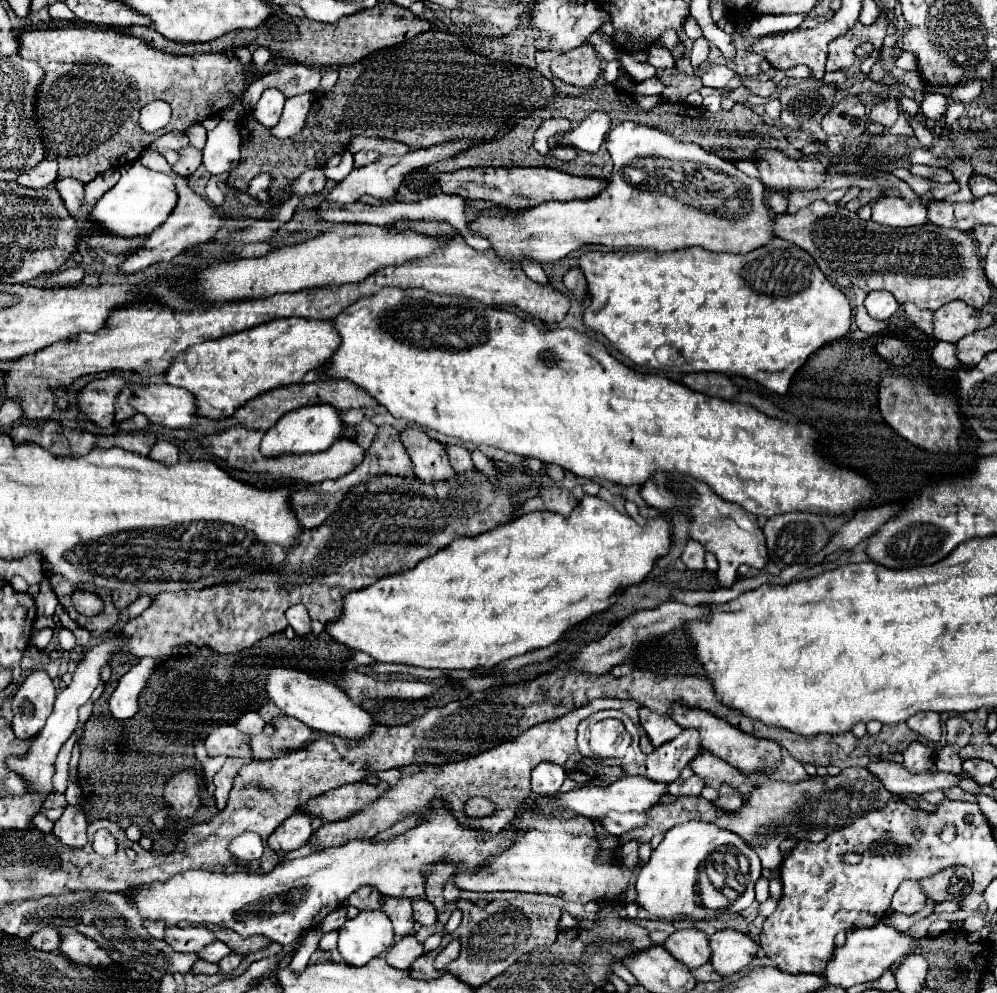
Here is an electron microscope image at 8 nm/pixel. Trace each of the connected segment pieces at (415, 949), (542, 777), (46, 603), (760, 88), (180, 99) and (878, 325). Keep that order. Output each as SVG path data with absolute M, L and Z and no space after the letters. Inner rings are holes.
M405 936L401 940L397 940L397 944L393 944L387 950L387 962L399 970L409 970L411 964L425 952L423 942L419 942L415 936Z
M541 762L531 772L531 788L535 794L553 794L561 790L565 778L567 778L567 772L561 766Z
M45 576L39 586L41 586L41 590L39 590L39 596L35 598L37 616L53 616L59 602L57 602L57 596L55 596L51 584L49 584L49 578Z
M745 78L743 82L749 90L753 90L755 94L759 96L765 96L765 98L771 98L773 92L777 90L777 84L773 80L767 80L767 82L759 82L759 80L751 80L751 78Z
M59 26L49 30L31 30L19 36L19 56L25 60L37 62L45 76L37 90L35 110L41 136L45 142L45 158L59 162L59 176L73 176L81 182L93 180L97 174L113 168L121 168L129 162L135 162L141 152L161 134L177 130L185 132L191 124L203 122L209 116L219 114L229 106L229 94L243 94L247 88L243 80L243 66L233 52L193 54L177 56L165 54L151 46L145 46L143 40L117 34L113 30L99 28L79 28L79 26ZM165 100L173 108L171 122L163 132L147 134L139 126L139 110L153 102Z
M860 305L856 308L855 322L857 322L857 326L859 326L863 332L867 332L867 334L875 334L875 332L887 332L885 322L877 322L877 320L869 318L864 305Z

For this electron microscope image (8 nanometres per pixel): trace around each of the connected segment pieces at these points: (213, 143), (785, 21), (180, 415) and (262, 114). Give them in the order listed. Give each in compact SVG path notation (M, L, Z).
M221 120L217 128L207 132L207 144L203 148L203 166L209 174L231 172L239 164L241 136L237 122Z
M793 14L793 16L757 16L753 18L753 24L749 26L747 36L767 36L771 32L783 32L783 30L793 30L799 28L801 22L805 20L805 14Z
M149 384L145 388L137 388L131 398L131 406L145 414L151 424L171 430L191 428L199 420L195 396L171 384Z
M267 88L267 90L261 94L257 106L251 110L251 114L253 114L253 118L257 118L263 126L273 128L273 126L277 124L279 116L281 116L281 112L283 112L283 104L285 104L283 92L277 92L275 88Z

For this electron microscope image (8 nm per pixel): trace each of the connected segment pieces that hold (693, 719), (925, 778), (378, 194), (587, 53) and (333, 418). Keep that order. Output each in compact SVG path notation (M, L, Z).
M673 708L673 716L671 716L677 724L681 724L683 728L693 728L701 734L701 746L709 752L713 752L715 756L719 756L721 760L729 762L731 766L743 770L743 772L771 772L775 768L781 766L781 746L771 742L771 740L759 740L753 738L749 734L743 734L741 730L737 730L735 726L727 724L725 720L705 712L705 710L691 710L691 708Z
M883 760L871 762L869 772L873 772L889 792L895 794L917 794L923 796L925 792L933 790L947 790L959 786L963 778L969 778L967 772L949 774L949 772L909 772L903 764Z
M453 140L453 142L445 142L445 144L439 144L435 148L423 148L423 150L411 150L407 152L405 156L381 156L377 162L365 166L365 168L359 168L359 170L353 170L345 180L341 180L339 184L335 184L327 196L325 196L325 202L335 202L335 204L351 204L351 202L357 202L359 196L363 194L371 194L379 200L389 200L395 190L399 188L401 180L405 174L413 172L413 170L419 170L419 168L425 168L429 164L435 164L437 160L441 158L449 158L449 156L455 156L459 152L463 152L465 148L469 148L469 142L465 140Z
M581 44L579 48L557 56L551 62L555 78L573 86L593 86L601 72L599 54L593 44Z
M313 404L305 408L297 408L285 414L273 428L269 428L261 440L263 456L281 456L281 454L307 454L307 452L323 452L333 446L337 440L345 438L347 424L341 418L337 408L329 408L329 404Z

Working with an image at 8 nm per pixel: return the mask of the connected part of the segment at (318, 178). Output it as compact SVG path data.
M309 170L303 176L299 176L293 182L293 186L291 186L293 194L303 194L303 196L317 194L323 188L325 188L325 174L323 174L323 170Z

